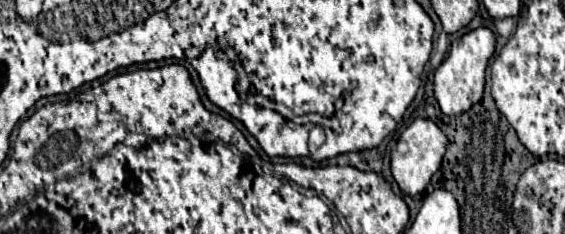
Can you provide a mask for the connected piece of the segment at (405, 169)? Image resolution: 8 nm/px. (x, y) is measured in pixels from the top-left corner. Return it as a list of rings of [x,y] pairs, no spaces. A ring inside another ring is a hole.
[[[417,118],[413,120],[401,134],[395,148],[391,152],[391,172],[397,180],[399,188],[405,194],[419,194],[427,188],[431,176],[439,170],[443,154],[447,148],[447,136],[441,132],[441,128],[429,120],[429,118]]]

